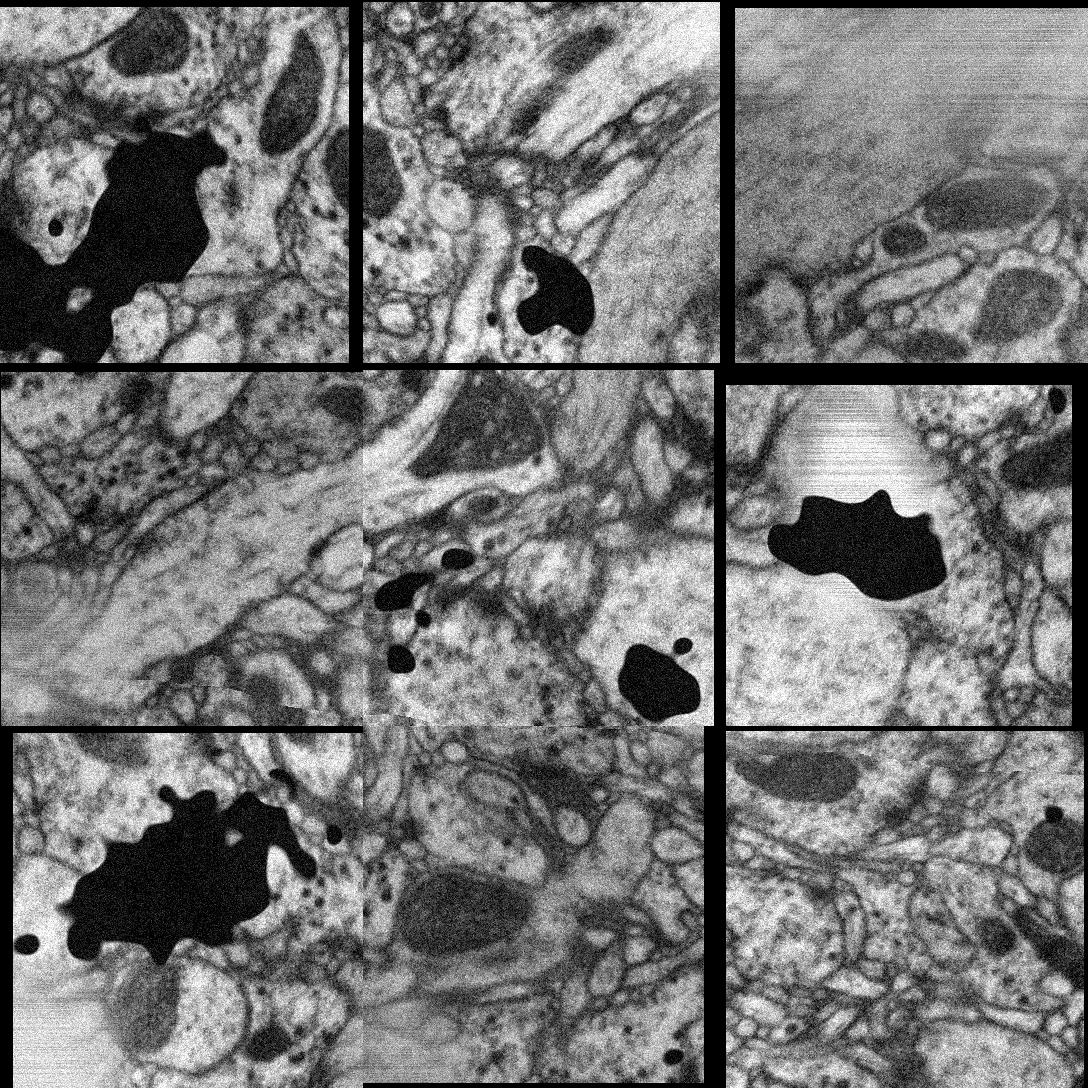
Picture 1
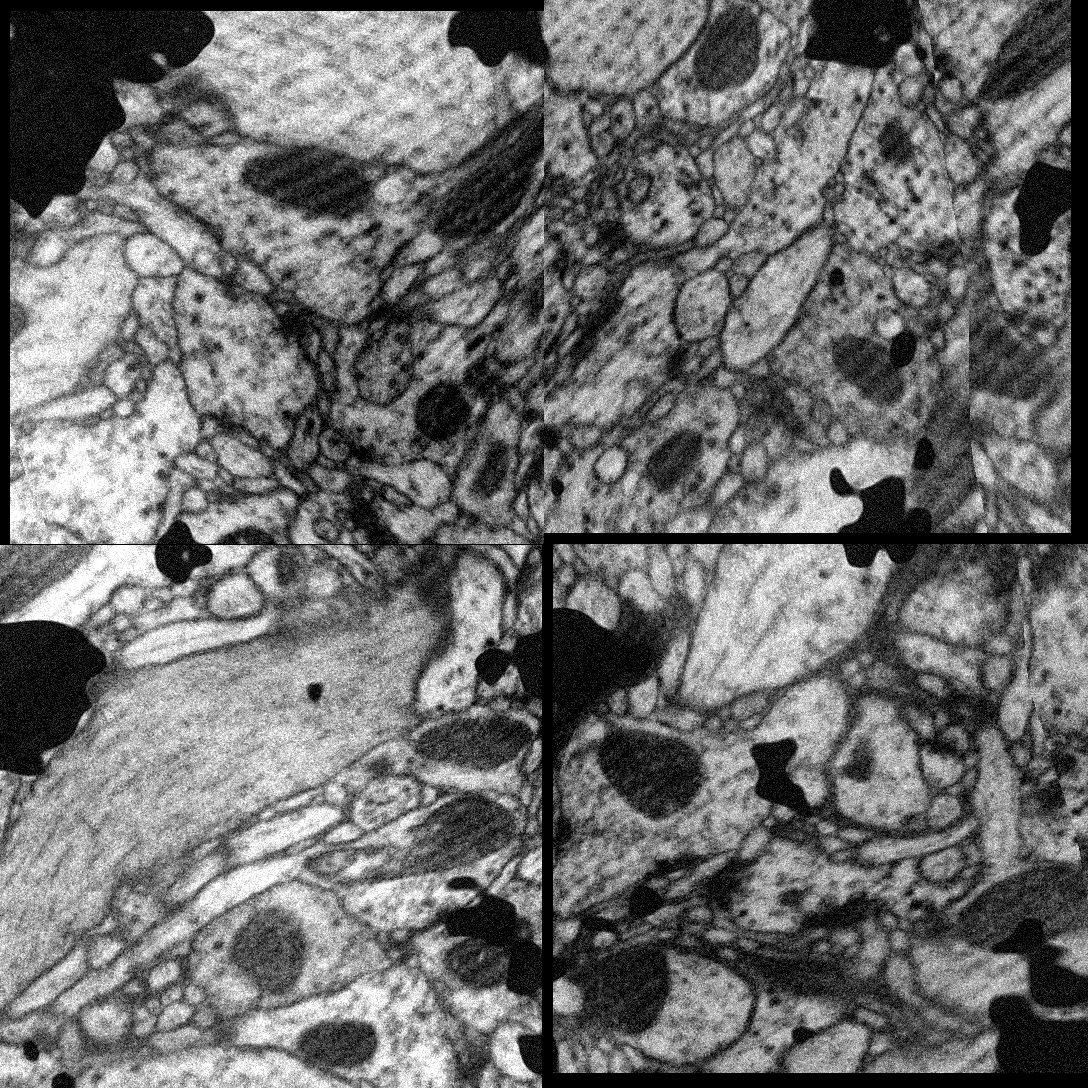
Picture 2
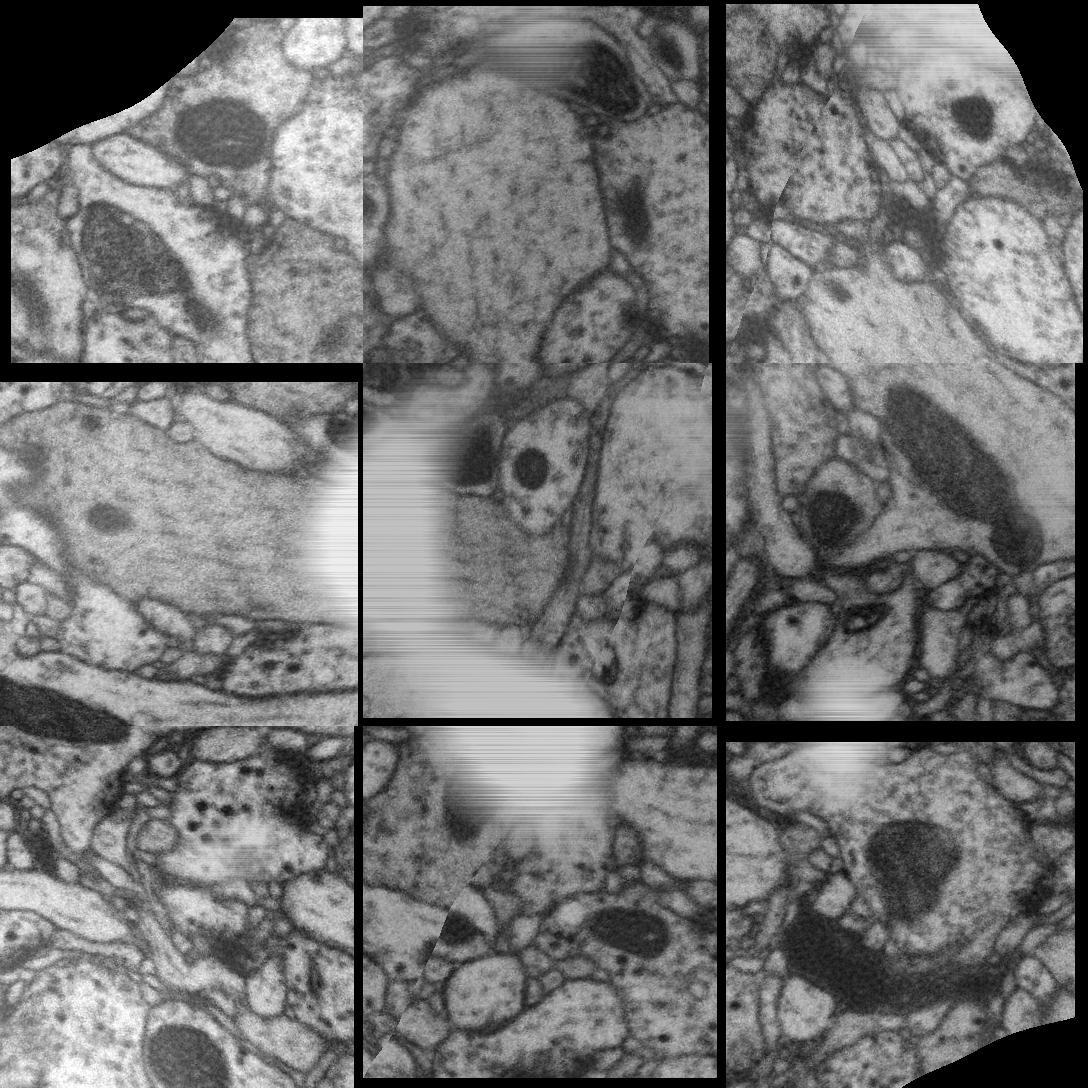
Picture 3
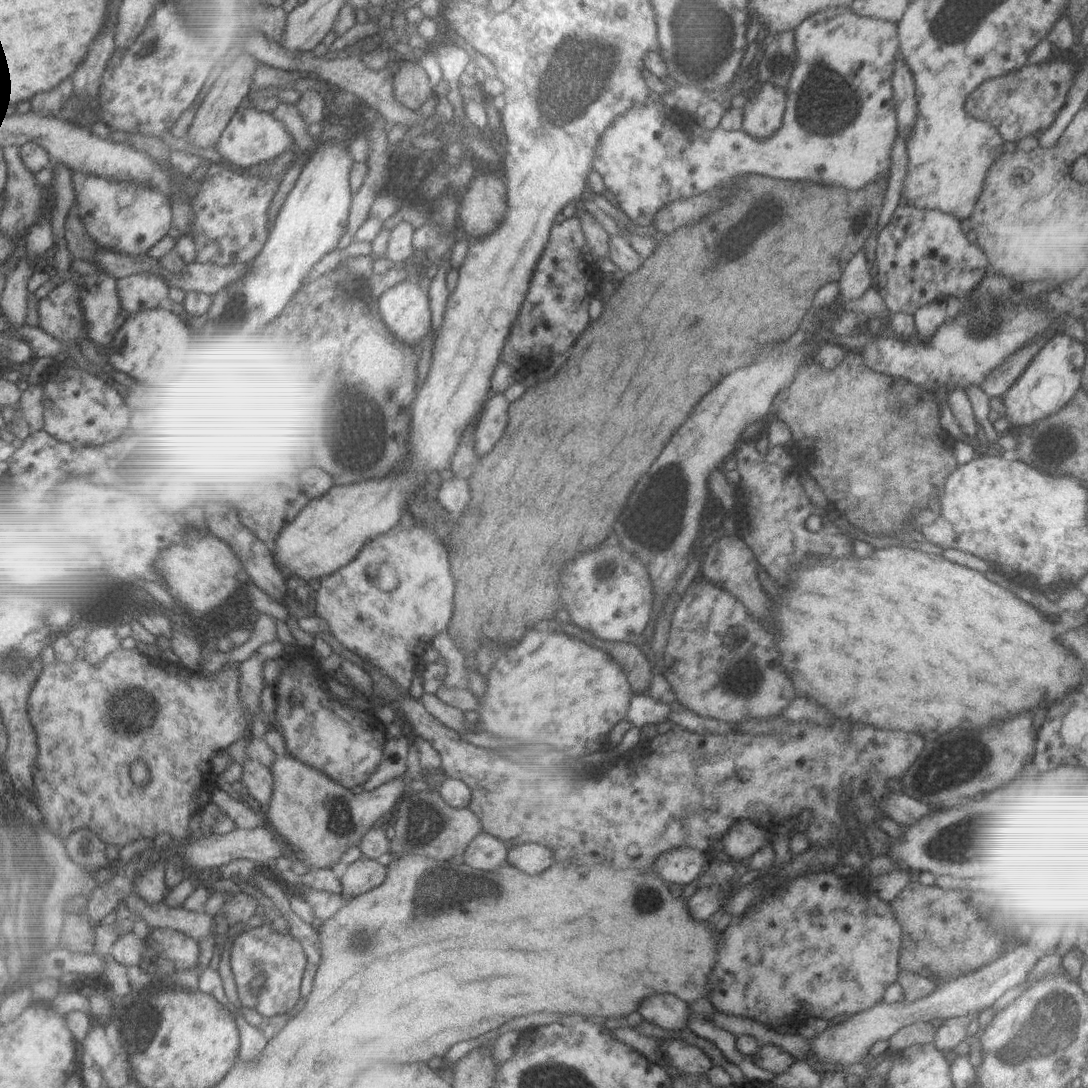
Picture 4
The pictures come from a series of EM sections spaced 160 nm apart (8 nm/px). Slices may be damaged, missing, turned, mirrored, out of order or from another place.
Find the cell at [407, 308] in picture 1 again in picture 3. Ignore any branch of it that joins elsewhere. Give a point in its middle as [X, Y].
[370, 765]

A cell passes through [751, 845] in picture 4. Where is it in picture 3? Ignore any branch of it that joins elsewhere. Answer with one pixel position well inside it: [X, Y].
[744, 255]

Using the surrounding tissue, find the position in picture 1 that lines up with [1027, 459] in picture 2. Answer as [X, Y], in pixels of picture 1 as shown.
[486, 521]

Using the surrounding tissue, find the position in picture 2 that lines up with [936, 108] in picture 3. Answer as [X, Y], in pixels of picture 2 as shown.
[261, 534]

